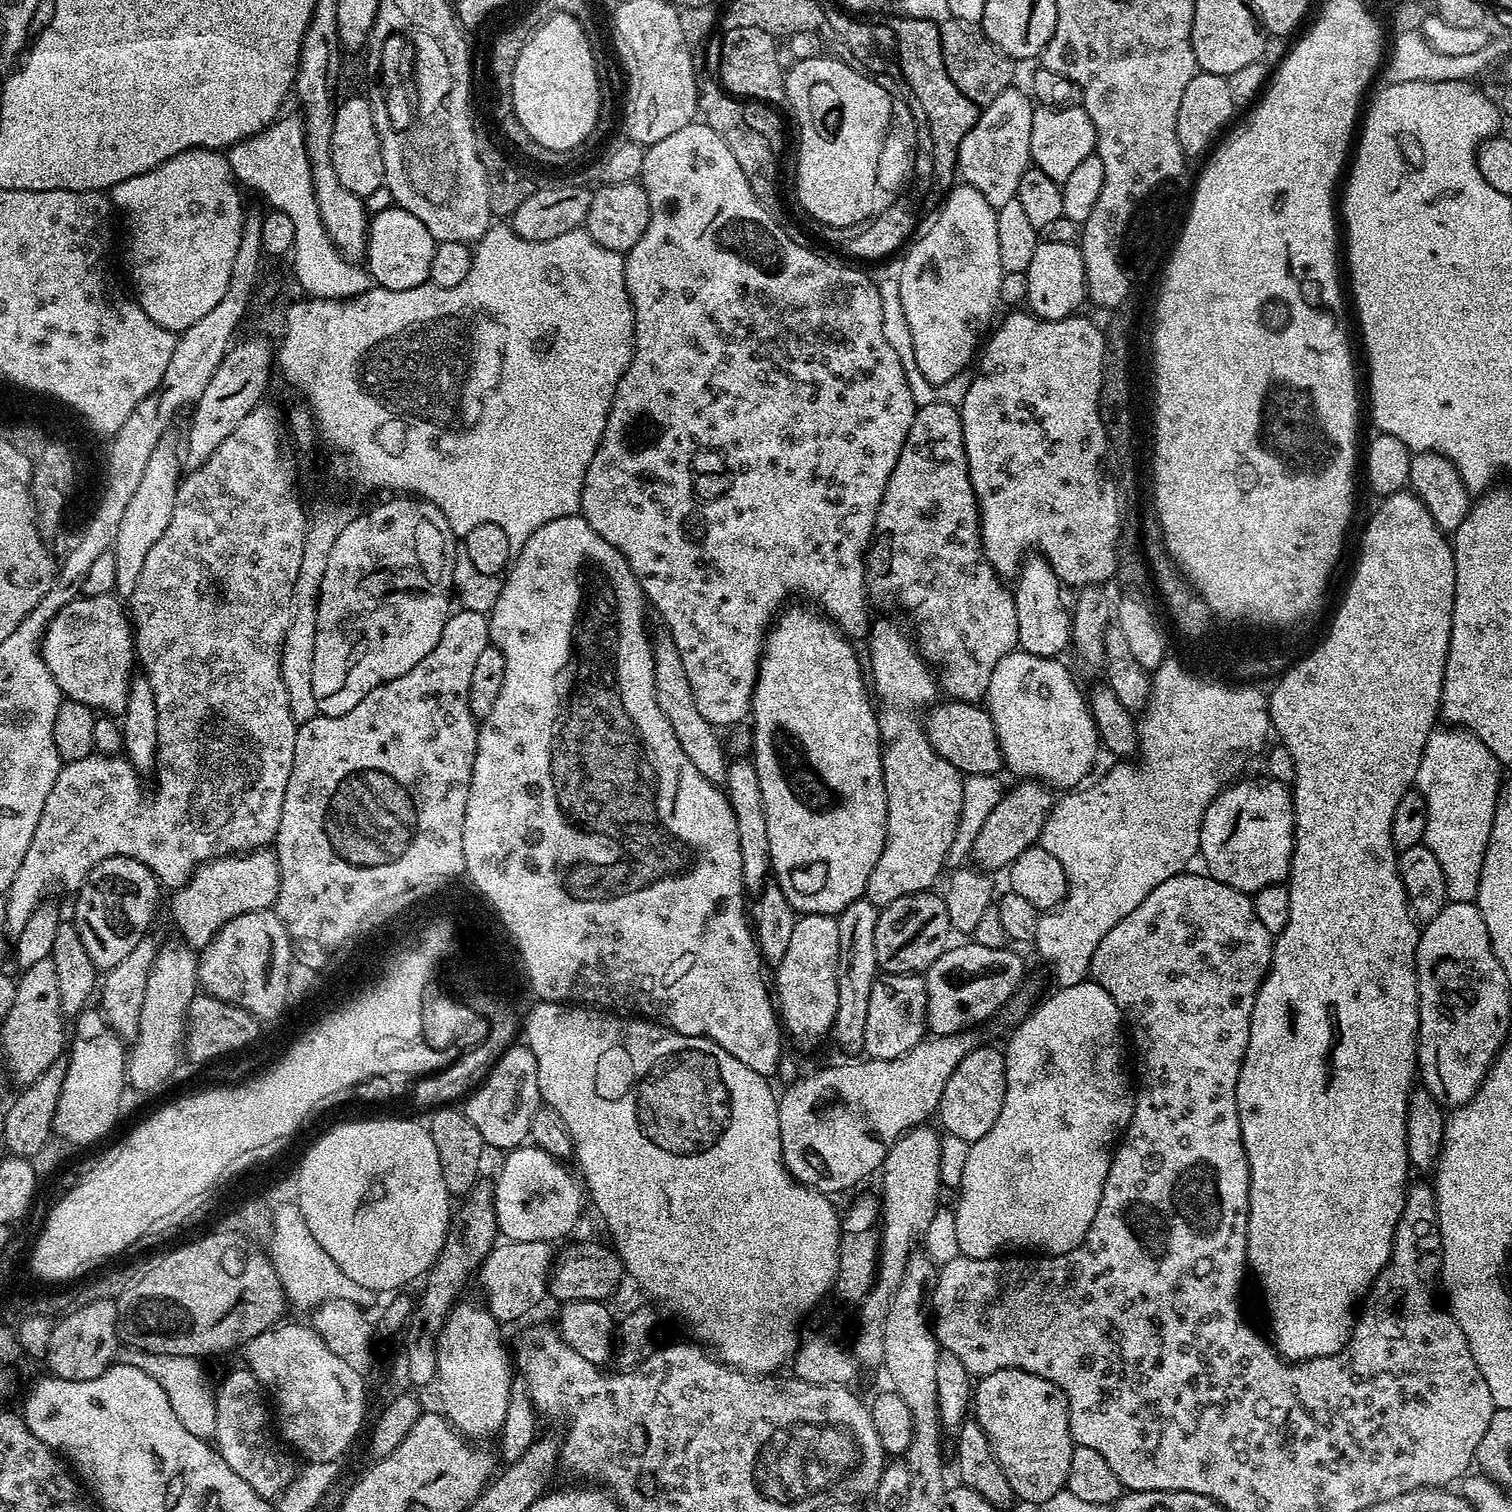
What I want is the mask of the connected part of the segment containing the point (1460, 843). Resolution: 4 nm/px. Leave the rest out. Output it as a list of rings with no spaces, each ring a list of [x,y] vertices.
[[[1440,726],[1432,731],[1430,738],[1426,742],[1426,750],[1422,750],[1422,762],[1418,762],[1418,774],[1416,775],[1414,788],[1415,791],[1421,792],[1426,798],[1426,830],[1424,831],[1422,843],[1437,856],[1438,863],[1442,865],[1442,874],[1446,874],[1448,899],[1453,904],[1457,904],[1458,902],[1473,903],[1478,894],[1478,882],[1482,878],[1482,862],[1486,858],[1486,846],[1490,842],[1492,824],[1496,820],[1496,800],[1500,796],[1501,783],[1502,769],[1500,763],[1496,761],[1494,754],[1490,754],[1490,750],[1486,750],[1486,742],[1478,739],[1473,732],[1455,726]]]

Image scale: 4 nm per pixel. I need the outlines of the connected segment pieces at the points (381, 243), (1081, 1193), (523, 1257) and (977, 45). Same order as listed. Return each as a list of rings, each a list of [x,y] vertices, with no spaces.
[[[391,206],[375,213],[368,225],[368,251],[366,253],[366,271],[379,287],[386,290],[414,290],[414,286],[429,283],[430,262],[434,262],[434,250],[437,241],[404,208]]]
[[[1085,982],[1078,986],[1070,986],[1066,990],[1053,991],[1052,1000],[1044,1004],[1044,1008],[1037,1007],[1026,1022],[1019,1025],[1020,1032],[1012,1036],[1012,1048],[1004,1048],[1005,1062],[1005,1100],[1003,1112],[998,1114],[996,1127],[990,1129],[988,1136],[984,1136],[979,1143],[973,1143],[966,1154],[966,1174],[962,1185],[964,1200],[954,1204],[957,1220],[958,1246],[966,1256],[996,1256],[996,1248],[1004,1250],[1024,1250],[1020,1248],[1040,1249],[1045,1256],[1061,1256],[1069,1248],[1076,1248],[1084,1240],[1084,1233],[1090,1230],[1092,1216],[1098,1214],[1100,1201],[1100,1186],[1106,1182],[1110,1153],[1118,1143],[1118,1130],[1123,1129],[1127,1121],[1132,1118],[1134,1092],[1130,1087],[1124,1088],[1124,1044],[1116,1040],[1116,1003],[1102,986],[1095,982]]]
[[[508,1240],[497,1243],[478,1269],[478,1281],[484,1287],[483,1299],[492,1317],[501,1325],[520,1320],[531,1308],[539,1306],[548,1296],[548,1278],[554,1267],[554,1248],[547,1240],[542,1242],[518,1242]]]
[[[950,18],[941,23],[940,41],[942,58],[950,80],[977,107],[988,105],[1002,90],[1011,87],[1015,63],[1003,52],[998,51],[984,36],[983,31]]]

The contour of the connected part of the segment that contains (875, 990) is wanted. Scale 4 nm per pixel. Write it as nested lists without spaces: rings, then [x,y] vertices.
[[[913,974],[881,975],[870,989],[870,1007],[866,1017],[866,1042],[864,1052],[873,1060],[889,1060],[906,1054],[906,1050],[914,1050],[918,1042],[925,1039],[928,1027],[928,995],[924,985],[924,976]]]

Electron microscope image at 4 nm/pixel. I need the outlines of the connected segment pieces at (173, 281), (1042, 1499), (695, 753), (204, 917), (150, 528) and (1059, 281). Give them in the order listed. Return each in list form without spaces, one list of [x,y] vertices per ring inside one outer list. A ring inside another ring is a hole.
[[[191,148],[154,166],[152,170],[146,170],[144,174],[134,174],[134,178],[126,178],[126,182],[118,182],[110,189],[110,203],[117,213],[124,215],[124,220],[128,223],[128,272],[132,275],[132,284],[136,287],[134,299],[136,303],[146,310],[146,314],[158,326],[177,334],[185,332],[198,318],[205,314],[210,314],[218,302],[222,302],[222,294],[226,294],[226,286],[230,286],[230,274],[234,270],[234,258],[238,255],[238,246],[240,245],[240,235],[246,215],[246,207],[240,201],[241,189],[238,187],[238,181],[235,174],[230,170],[227,155],[223,151],[214,148]]]
[[[999,1368],[998,1370],[994,1370],[994,1374],[986,1374],[975,1381],[971,1407],[974,1409],[974,1418],[982,1426],[982,1430],[986,1434],[986,1438],[990,1442],[990,1446],[994,1450],[998,1462],[1002,1466],[1002,1474],[1006,1474],[1006,1482],[1010,1482],[1013,1497],[1017,1501],[1025,1500],[1029,1506],[1035,1506],[1037,1504],[1044,1504],[1050,1498],[1054,1498],[1054,1494],[1062,1491],[1068,1482],[1070,1454],[1074,1445],[1072,1443],[1072,1435],[1070,1434],[1070,1422],[1068,1421],[1068,1399],[1066,1398],[1066,1394],[1062,1394],[1062,1390],[1058,1386],[1054,1386],[1054,1382],[1050,1382],[1046,1378],[1042,1378],[1038,1374],[1027,1372],[1026,1370]]]
[[[667,634],[661,636],[660,642],[658,640],[653,645],[655,654],[654,698],[658,698],[658,707],[661,708],[662,714],[666,714],[666,719],[670,722],[670,727],[678,738],[678,746],[682,746],[682,754],[686,754],[686,758],[694,762],[698,774],[702,774],[711,784],[727,785],[730,756],[726,751],[725,741],[723,744],[719,734],[716,733],[719,731],[713,724],[706,722],[706,718],[702,718],[698,710],[698,702],[694,702],[694,690],[690,690],[690,678],[686,678],[682,656],[678,653],[672,637]]]
[[[258,848],[255,852],[217,856],[200,865],[172,896],[172,920],[181,932],[183,943],[193,950],[204,948],[230,918],[247,912],[262,912],[276,903],[280,871],[275,851]]]
[[[166,438],[154,446],[154,454],[150,454],[150,462],[142,473],[142,482],[138,482],[138,490],[130,497],[126,511],[122,514],[122,522],[118,526],[118,538],[114,538],[111,552],[114,554],[116,583],[114,592],[117,597],[130,598],[134,594],[134,586],[138,586],[138,574],[142,574],[142,565],[146,562],[146,554],[154,547],[154,542],[162,538],[166,526],[170,526],[170,514],[174,514],[174,502],[180,489],[182,479],[182,452],[172,438]]]
[[[1040,242],[1034,250],[1034,258],[1030,258],[1030,266],[1027,270],[1028,295],[1026,299],[1027,307],[1033,317],[1038,320],[1067,320],[1080,308],[1080,303],[1085,303],[1086,289],[1084,286],[1084,263],[1082,254],[1076,244],[1066,242]]]

